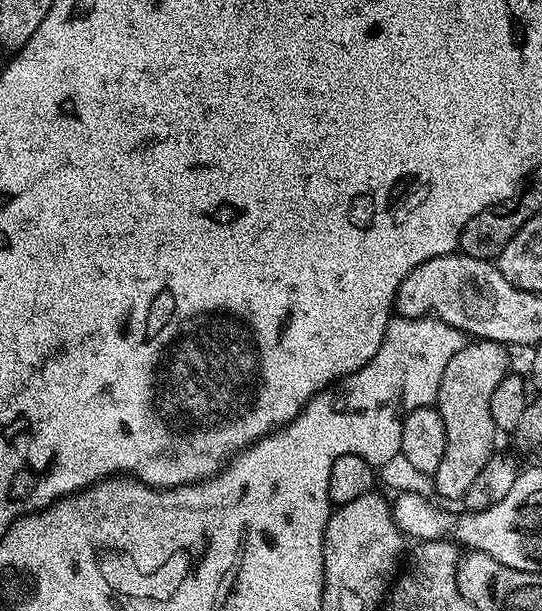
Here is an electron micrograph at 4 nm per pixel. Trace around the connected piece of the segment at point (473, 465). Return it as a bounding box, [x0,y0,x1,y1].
[432,339,510,501]

